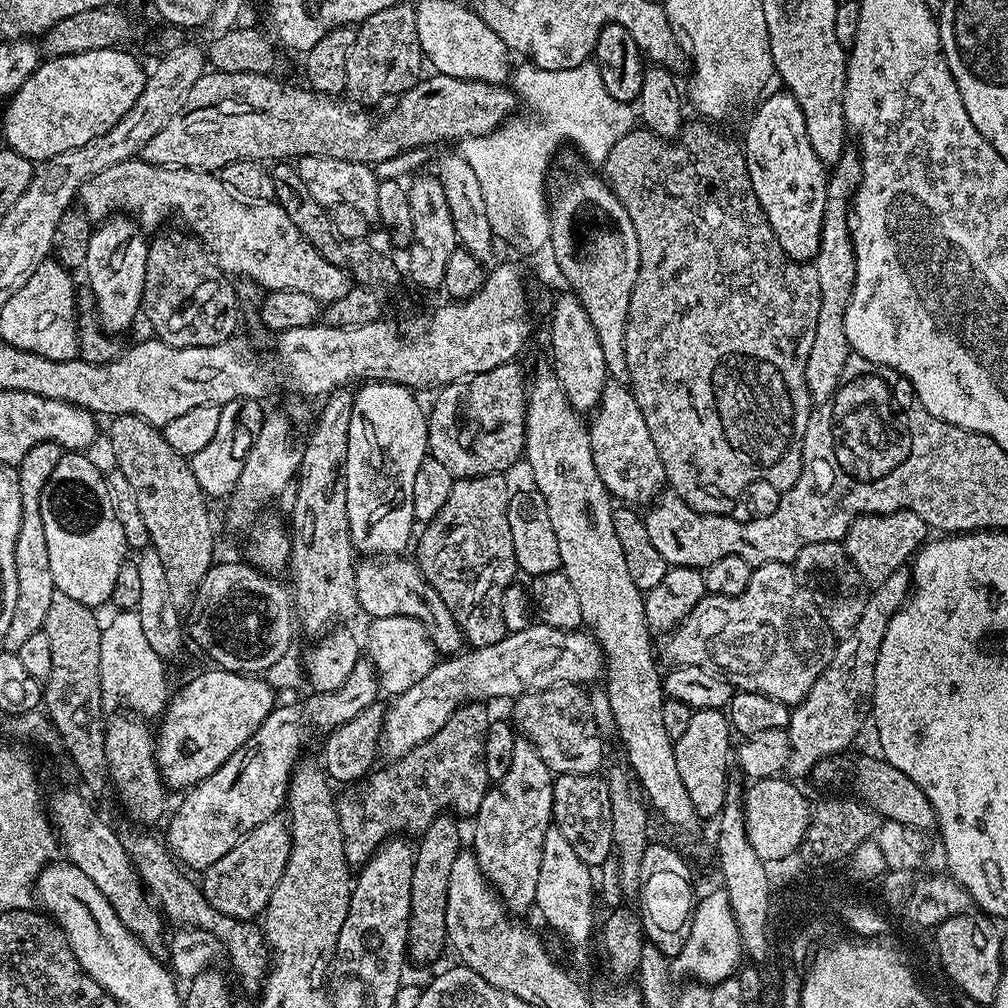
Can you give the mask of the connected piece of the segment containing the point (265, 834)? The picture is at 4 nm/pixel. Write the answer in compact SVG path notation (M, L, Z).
M280 816L270 818L242 836L228 853L203 871L200 880L201 892L208 903L214 905L217 912L237 920L257 919L267 908L270 894L274 892L274 887L285 872L290 849L291 829L287 821Z

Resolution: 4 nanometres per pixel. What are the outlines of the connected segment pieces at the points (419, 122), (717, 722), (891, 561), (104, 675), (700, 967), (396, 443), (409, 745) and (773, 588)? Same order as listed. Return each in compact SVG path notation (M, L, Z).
M215 70L205 71L204 75L198 78L198 82L194 82L194 86L190 90L186 102L178 110L178 114L174 114L174 118L170 118L170 122L166 122L166 126L162 126L162 130L158 130L158 134L154 134L154 138L150 138L150 142L146 142L142 153L143 160L148 164L162 164L166 168L193 168L199 172L211 172L213 174L219 173L220 169L226 166L230 166L230 162L242 162L243 160L288 162L301 156L325 156L339 160L357 160L360 164L377 166L376 164L384 164L387 160L392 160L395 156L410 151L411 148L420 148L423 144L440 144L443 140L463 142L472 139L473 136L488 136L515 113L512 111L515 110L516 104L518 105L517 93L511 87L509 87L510 89L506 88L507 86L503 83L488 84L486 81L463 80L462 78L432 74L429 80L421 78L412 89L408 89L395 97L393 104L396 105L385 116L380 116L375 120L370 114L371 111L357 110L351 103L345 102L343 99L334 96L322 96L319 92L311 91L304 86L287 88L286 85L279 84L276 79L275 75L259 76L258 74L226 74Z
M702 708L693 711L690 726L682 733L682 738L675 740L674 758L678 762L678 774L686 785L686 794L690 794L690 802L694 802L696 815L701 818L719 817L727 798L727 784L730 767L728 767L728 751L732 748L733 733L730 721L721 709Z
M905 508L901 512L887 512L884 516L859 516L848 527L843 546L850 562L858 570L869 589L882 586L890 574L905 567L929 539L928 523L918 514Z
M120 610L115 615L100 633L100 686L106 686L103 695L113 702L119 702L123 696L156 698L156 709L163 713L170 699L165 661L146 642L135 610Z
M717 888L705 897L697 901L694 915L692 916L690 937L686 945L673 957L670 967L677 976L684 977L697 983L713 986L728 978L733 977L744 956L740 942L739 928L735 922L727 892L723 888Z
M368 382L355 389L350 414L348 453L344 463L346 518L353 549L368 558L387 558L403 553L413 539L414 477L428 450L428 417L415 400L413 389L402 384Z
M532 622L528 628L521 632L509 632L504 635L498 642L488 644L484 648L472 648L471 650L461 651L459 654L449 655L447 658L441 659L430 670L430 674L426 674L426 678L422 678L418 682L414 682L414 686L410 686L410 690L406 690L400 696L395 697L391 701L392 705L387 705L384 713L384 726L380 730L380 747L379 751L388 755L389 761L399 760L401 756L405 756L410 750L414 750L422 742L426 742L430 738L434 738L434 734L438 734L438 730L442 726L446 726L446 722L450 717L456 713L457 708L461 704L467 704L469 702L480 702L485 698L483 696L509 696L509 698L515 698L518 696L524 696L527 692L545 692L548 688L559 688L562 684L574 684L577 686L588 686L591 680L596 680L605 675L606 665L604 662L604 651L600 649L600 645L597 644L596 639L584 630L569 630L567 628L552 628L548 624L541 624L539 622Z
M778 562L755 565L749 585L737 596L705 594L702 602L690 610L687 618L665 640L668 641L664 644L664 656L669 665L698 666L729 677L737 676L743 691L761 692L789 706L801 704L806 698L831 662L838 643L800 577L788 564Z

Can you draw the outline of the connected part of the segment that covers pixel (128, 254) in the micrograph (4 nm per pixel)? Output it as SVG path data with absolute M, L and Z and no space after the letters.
M109 218L93 231L90 238L90 246L87 247L87 255L83 266L83 275L88 275L86 284L93 288L92 300L97 314L100 316L100 324L106 332L121 334L132 323L136 316L141 315L144 302L144 283L146 282L146 254L148 253L148 240L140 237L138 225L131 218Z

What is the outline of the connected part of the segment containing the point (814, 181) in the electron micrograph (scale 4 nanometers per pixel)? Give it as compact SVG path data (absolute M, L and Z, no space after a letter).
M779 91L773 96L765 95L755 105L755 107L757 106L756 113L748 120L748 129L744 132L742 147L750 174L750 182L754 186L754 194L774 230L774 238L778 238L778 246L782 246L784 253L792 260L812 262L815 261L820 249L822 218L824 217L824 207L828 201L829 173L826 171L825 161L820 160L818 154L810 146L805 119L798 102L789 91Z

